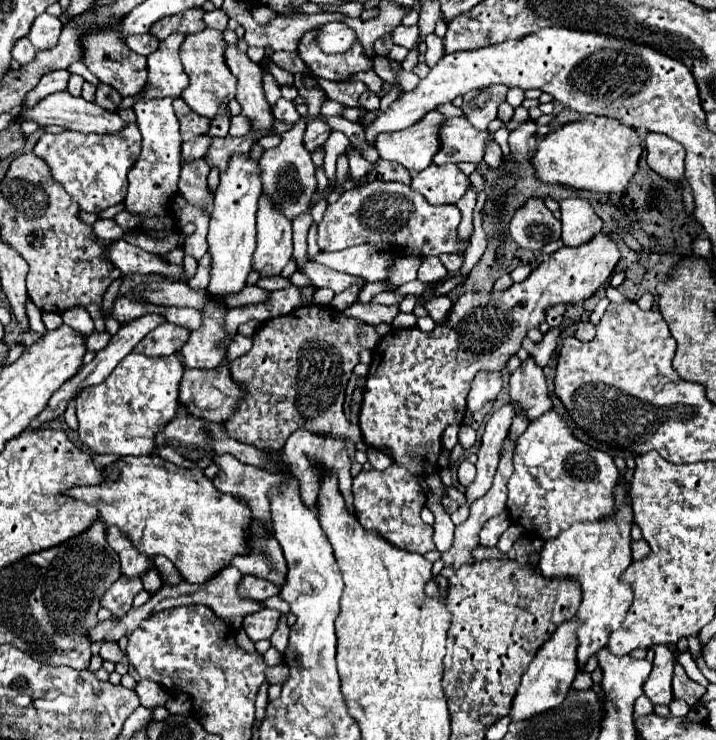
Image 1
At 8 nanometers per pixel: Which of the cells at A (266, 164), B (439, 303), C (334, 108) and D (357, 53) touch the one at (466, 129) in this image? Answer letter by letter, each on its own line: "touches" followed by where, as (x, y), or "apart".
A: apart
B: apart
C: apart
D: apart

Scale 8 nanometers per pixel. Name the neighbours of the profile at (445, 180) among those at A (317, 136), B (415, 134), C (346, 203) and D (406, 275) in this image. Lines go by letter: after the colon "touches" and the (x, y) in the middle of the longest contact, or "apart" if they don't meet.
A: apart
B: touches (422, 170)
C: touches (427, 199)
D: apart

